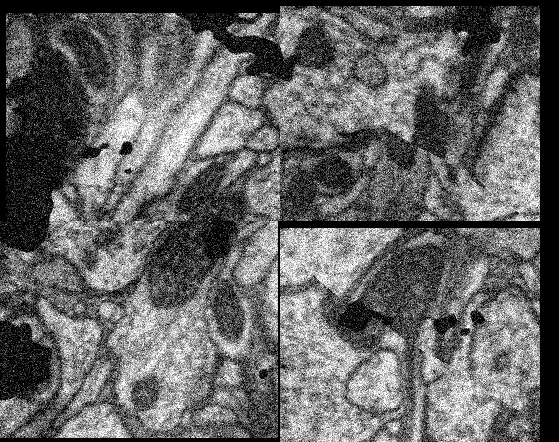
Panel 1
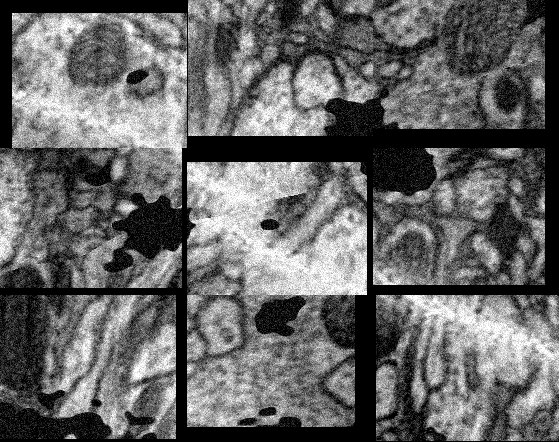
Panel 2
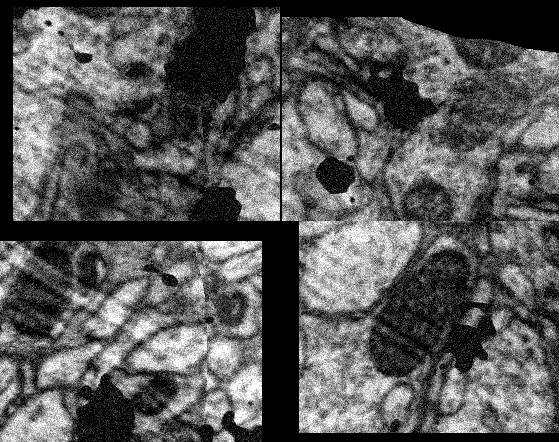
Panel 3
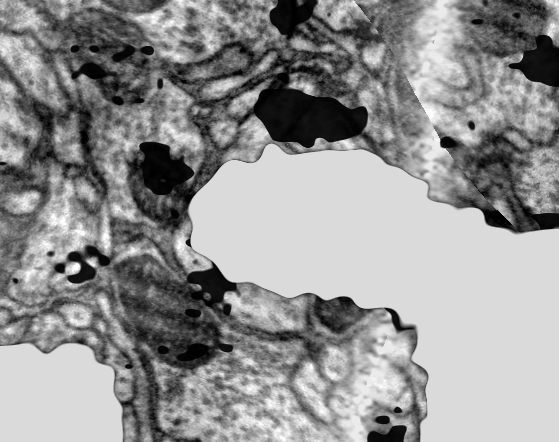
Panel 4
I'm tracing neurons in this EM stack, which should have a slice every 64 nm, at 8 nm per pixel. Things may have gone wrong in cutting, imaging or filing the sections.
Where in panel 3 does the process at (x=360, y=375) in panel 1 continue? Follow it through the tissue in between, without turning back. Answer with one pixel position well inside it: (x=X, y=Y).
(x=394, y=407)

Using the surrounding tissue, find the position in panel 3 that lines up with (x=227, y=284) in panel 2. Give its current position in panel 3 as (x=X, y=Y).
(x=257, y=305)

